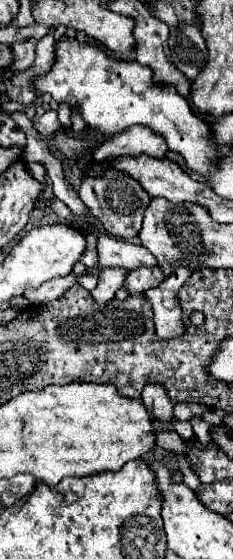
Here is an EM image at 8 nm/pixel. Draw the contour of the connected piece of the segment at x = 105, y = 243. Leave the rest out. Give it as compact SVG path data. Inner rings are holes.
M99 235L99 259L97 267L125 267L125 269L137 269L141 265L155 265L154 256L145 251L145 247L137 245L135 241L123 241L113 235Z

